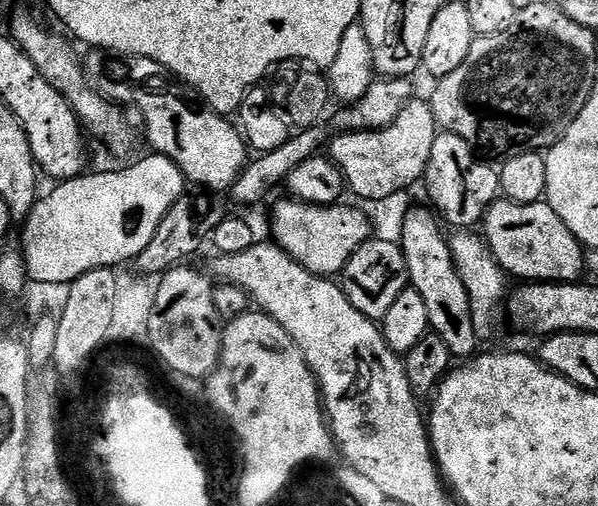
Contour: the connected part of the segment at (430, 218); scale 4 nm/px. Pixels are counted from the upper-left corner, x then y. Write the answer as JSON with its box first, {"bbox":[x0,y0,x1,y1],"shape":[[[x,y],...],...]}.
{"bbox":[400,206,479,360],"shape":[[[412,206],[405,217],[400,239],[405,255],[406,269],[409,271],[410,286],[419,291],[428,308],[430,330],[448,344],[452,358],[466,360],[472,358],[479,347],[479,340],[473,325],[470,295],[454,263],[448,238],[444,237],[442,224],[430,208]]]}

